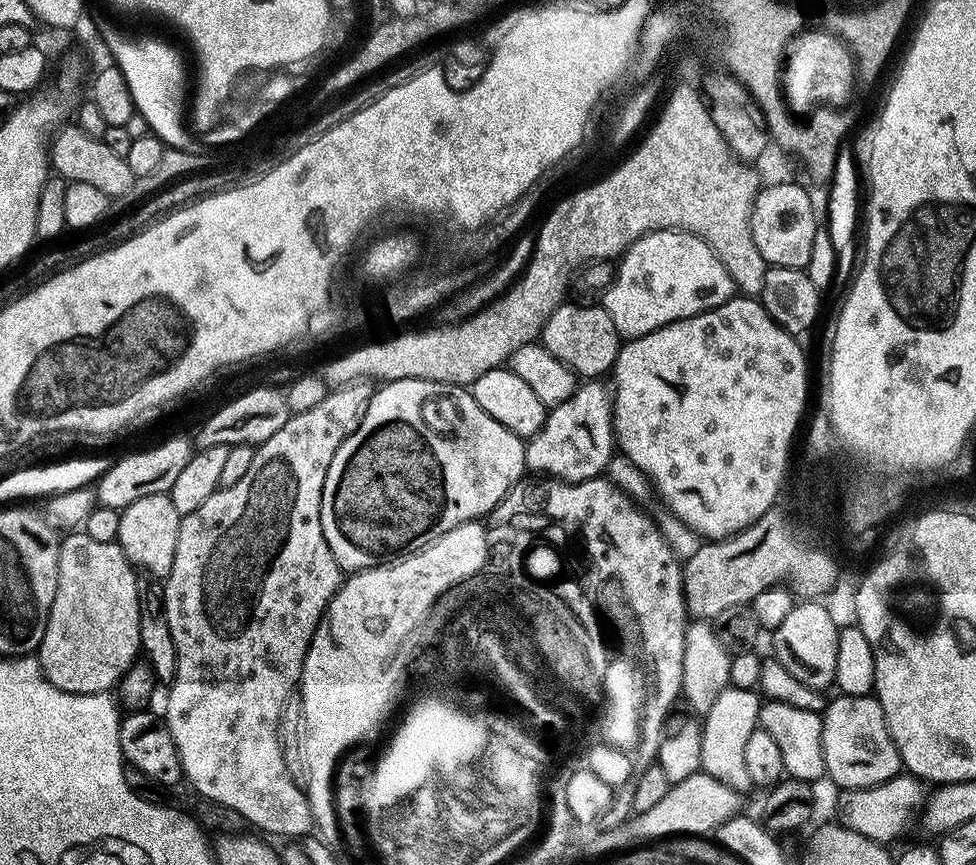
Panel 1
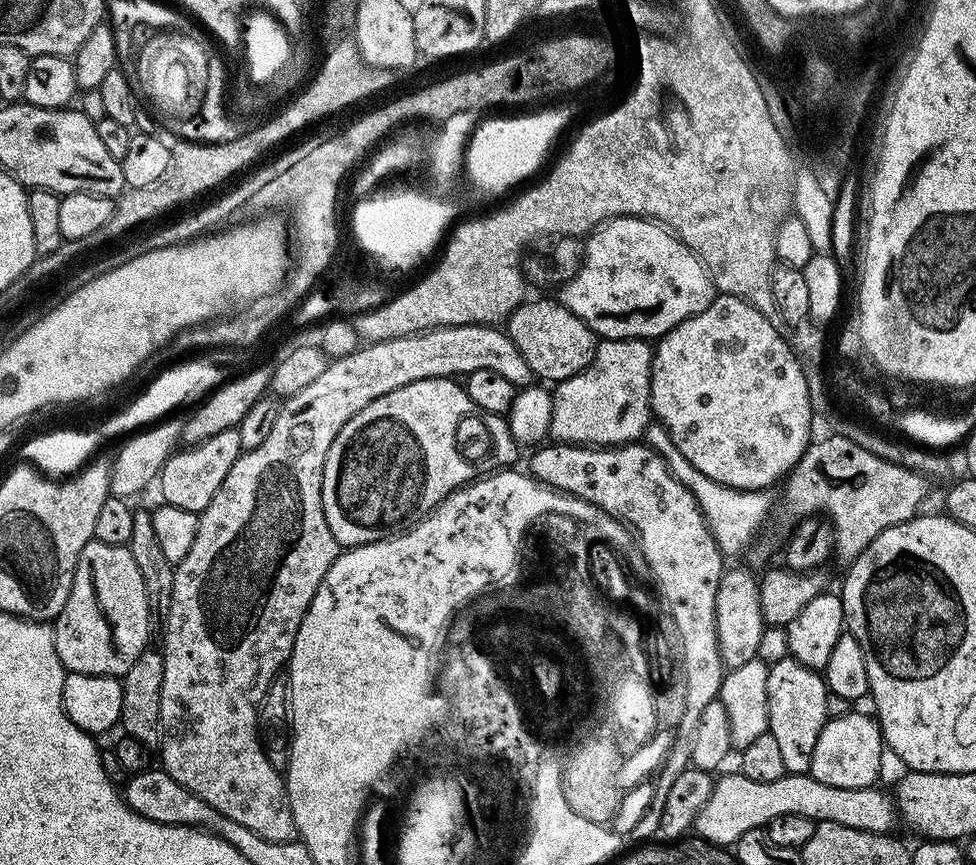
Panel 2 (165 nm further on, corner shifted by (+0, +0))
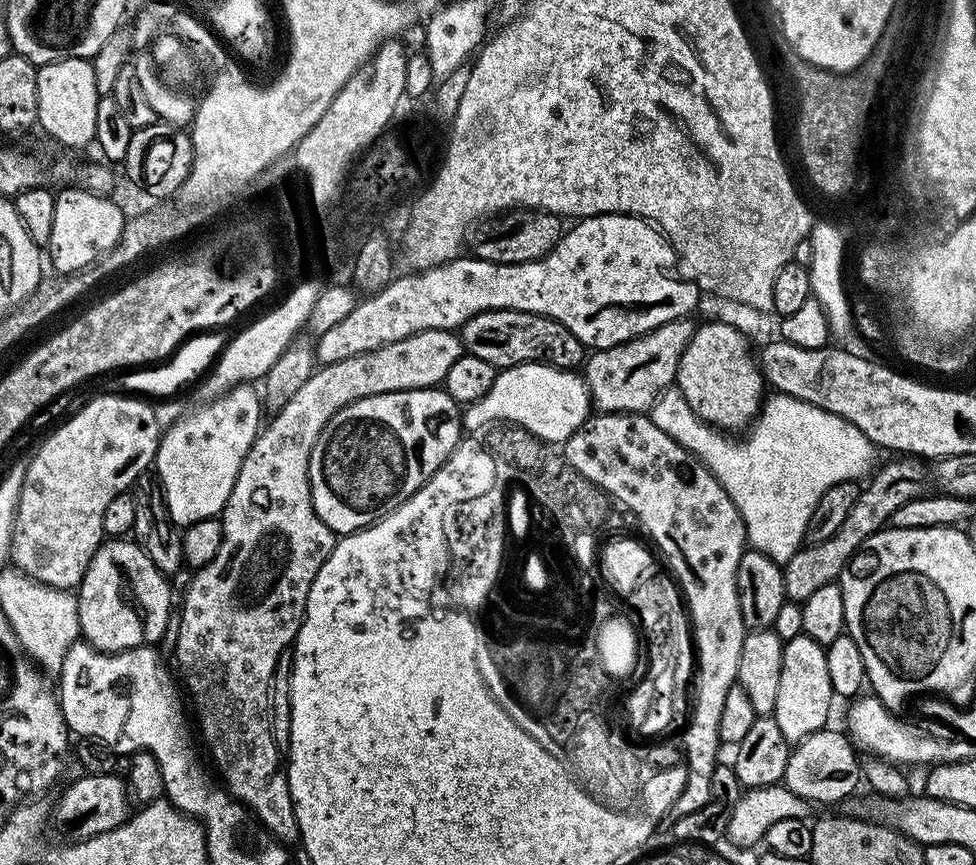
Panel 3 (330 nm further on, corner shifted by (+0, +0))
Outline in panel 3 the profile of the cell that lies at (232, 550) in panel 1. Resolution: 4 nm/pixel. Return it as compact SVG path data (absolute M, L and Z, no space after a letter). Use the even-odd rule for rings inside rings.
M439 328L422 330L410 338L402 338L402 342L390 342L390 346L370 350L361 356L342 358L342 362L317 367L312 376L306 378L306 383L298 386L294 398L271 417L269 424L267 421L261 427L260 435L250 446L238 470L234 490L230 490L224 511L218 517L222 526L222 546L218 546L218 554L214 554L206 566L191 573L184 604L179 607L181 630L178 631L174 661L184 675L183 687L186 692L188 687L192 704L196 707L199 739L200 736L204 739L208 756L212 759L211 767L218 776L220 771L219 779L233 800L245 804L260 827L285 846L295 845L300 839L300 831L294 818L282 752L276 749L277 737L272 731L272 675L278 654L295 645L296 635L304 621L310 586L338 539L337 533L332 532L314 510L308 477L310 450L314 450L314 442L318 442L318 434L322 434L326 422L330 422L338 410L350 406L350 402L378 394L443 385L447 371L461 355L459 335Z

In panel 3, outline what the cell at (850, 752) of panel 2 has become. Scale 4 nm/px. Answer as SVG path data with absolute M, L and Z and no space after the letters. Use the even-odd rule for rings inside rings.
M825 726L800 741L792 748L790 762L786 762L786 774L782 781L784 787L813 805L847 801L855 793L852 791L856 783L860 784L862 780L861 757L851 739L843 731L831 732L830 729Z

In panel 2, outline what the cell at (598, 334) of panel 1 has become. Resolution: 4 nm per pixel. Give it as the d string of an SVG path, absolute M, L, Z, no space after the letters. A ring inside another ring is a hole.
M525 299L506 321L508 337L518 346L526 366L530 366L533 377L559 382L586 370L596 353L598 337L596 331L578 314L574 314L563 302Z

